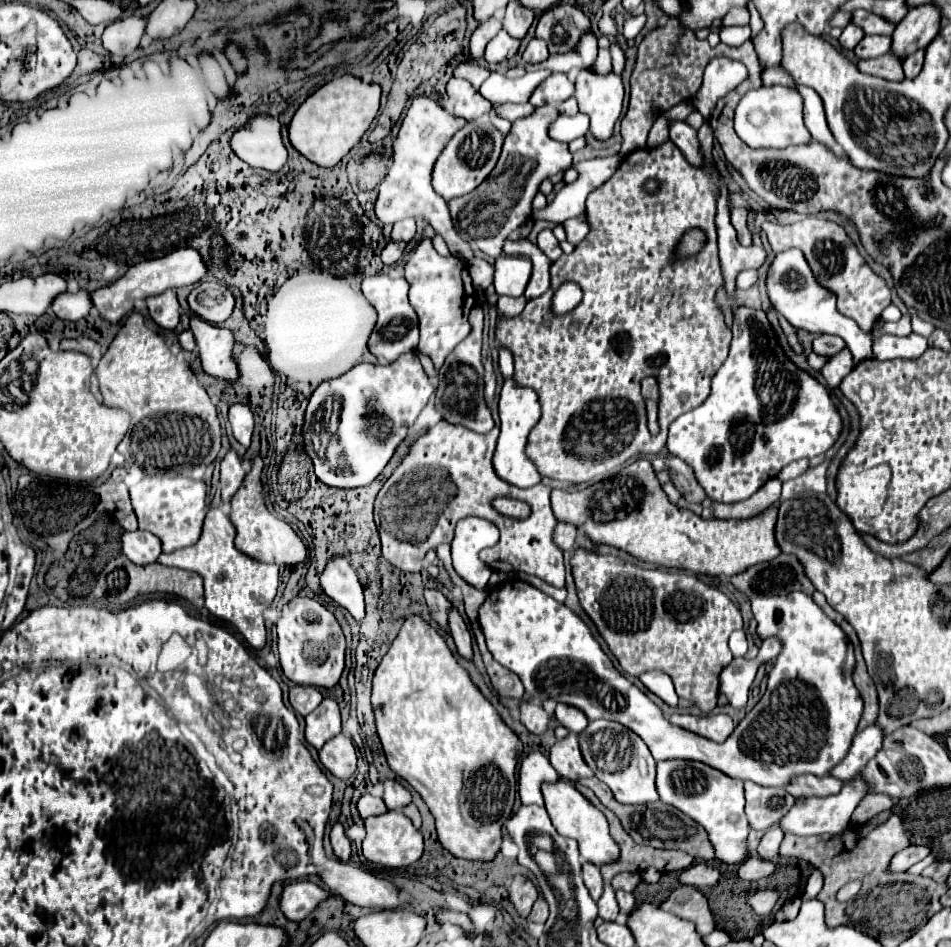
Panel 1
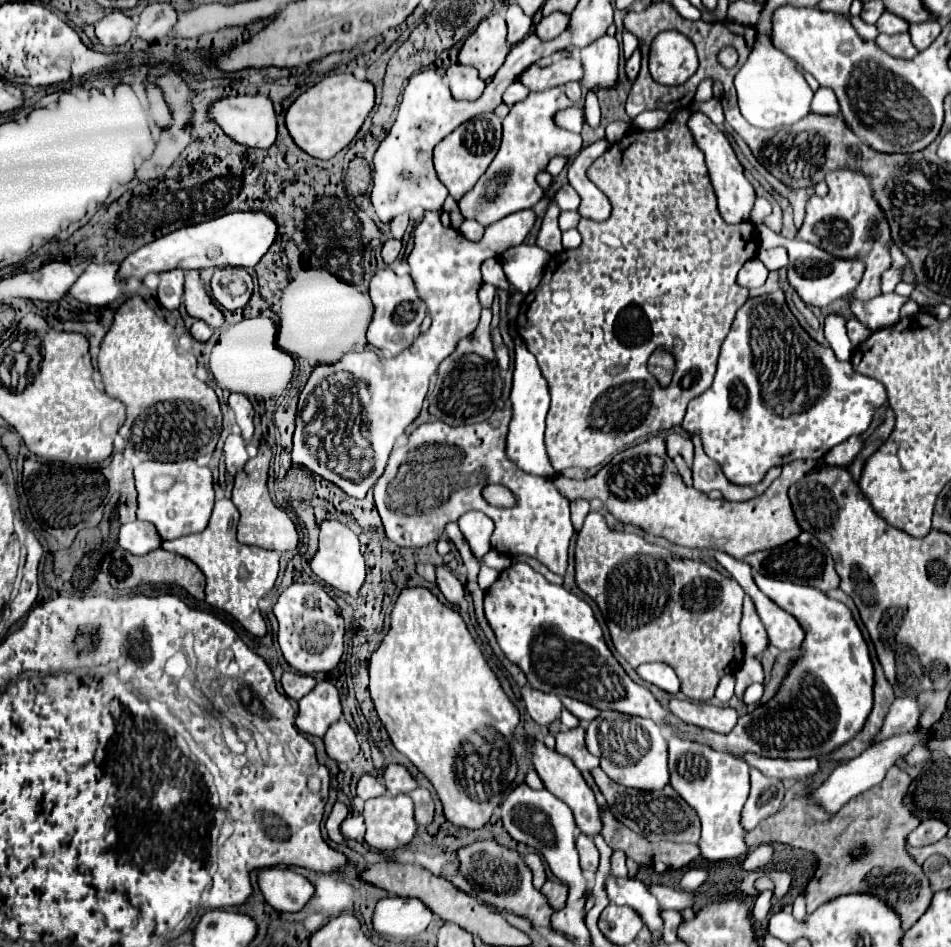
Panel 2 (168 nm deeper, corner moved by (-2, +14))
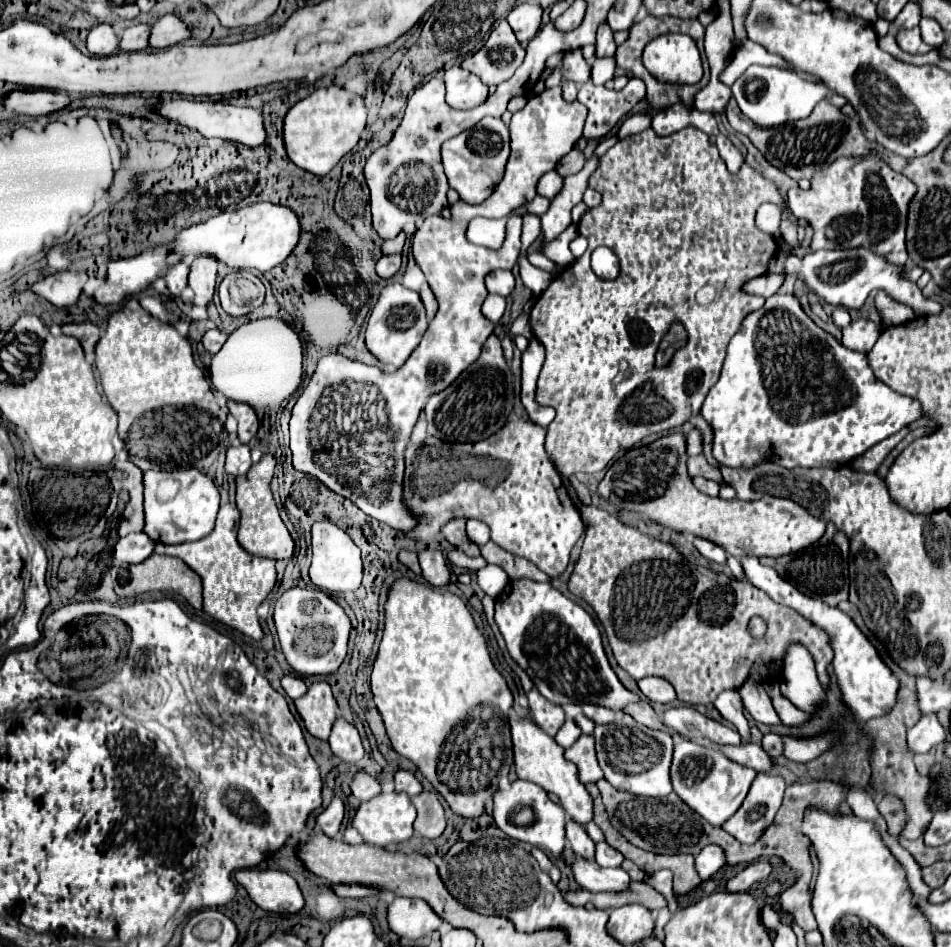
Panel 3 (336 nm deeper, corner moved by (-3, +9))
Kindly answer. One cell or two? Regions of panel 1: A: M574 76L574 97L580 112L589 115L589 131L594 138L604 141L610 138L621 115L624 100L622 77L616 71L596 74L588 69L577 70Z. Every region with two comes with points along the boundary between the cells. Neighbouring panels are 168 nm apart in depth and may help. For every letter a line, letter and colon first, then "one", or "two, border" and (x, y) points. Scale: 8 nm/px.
A: one

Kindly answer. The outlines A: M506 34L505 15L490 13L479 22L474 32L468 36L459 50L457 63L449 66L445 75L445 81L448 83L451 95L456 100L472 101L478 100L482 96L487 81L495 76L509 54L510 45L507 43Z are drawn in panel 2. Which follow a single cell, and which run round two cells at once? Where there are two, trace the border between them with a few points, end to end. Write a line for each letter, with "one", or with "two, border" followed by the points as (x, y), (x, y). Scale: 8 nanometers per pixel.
A: two, border (457, 63), (474, 67), (477, 74), (486, 81)

